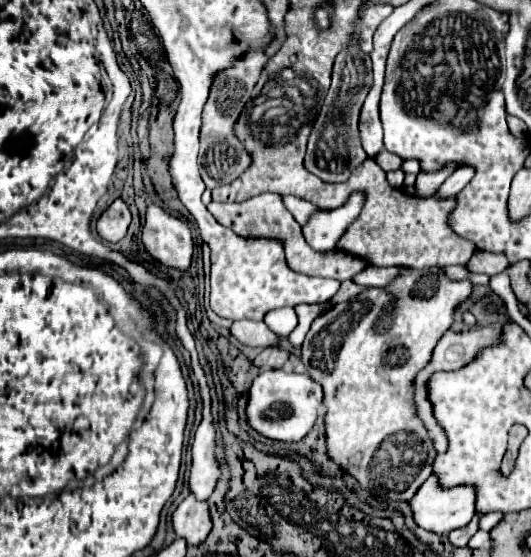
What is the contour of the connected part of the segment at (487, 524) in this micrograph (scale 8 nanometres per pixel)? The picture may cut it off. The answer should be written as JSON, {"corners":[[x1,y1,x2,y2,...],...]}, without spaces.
{"corners":[[490,512,490,514,486,514,486,516,480,520,480,528,486,530,486,532,490,532,502,518,504,518,502,512]]}

